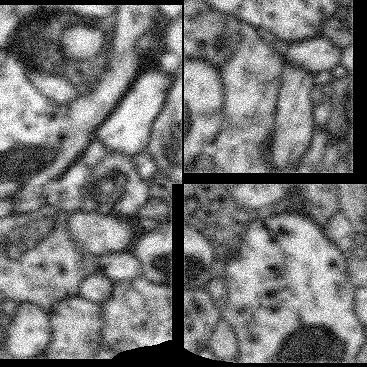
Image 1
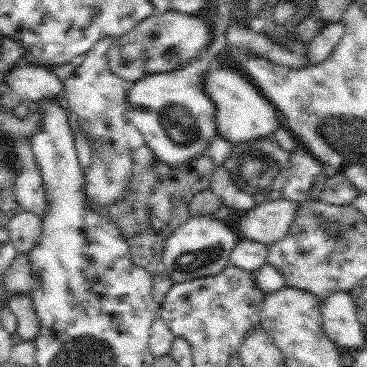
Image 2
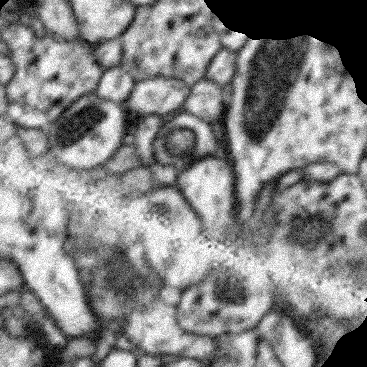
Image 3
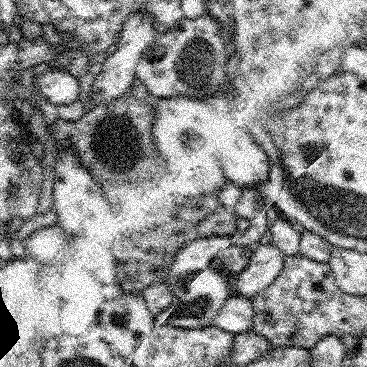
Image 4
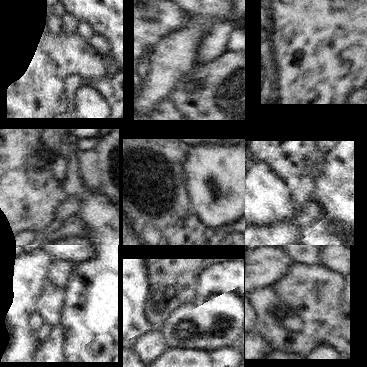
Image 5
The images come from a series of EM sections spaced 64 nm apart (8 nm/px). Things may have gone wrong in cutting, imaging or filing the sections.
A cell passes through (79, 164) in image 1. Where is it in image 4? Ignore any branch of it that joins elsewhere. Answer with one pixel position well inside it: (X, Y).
(283, 235)

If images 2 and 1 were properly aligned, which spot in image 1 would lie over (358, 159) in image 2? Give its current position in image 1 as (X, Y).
(19, 182)

